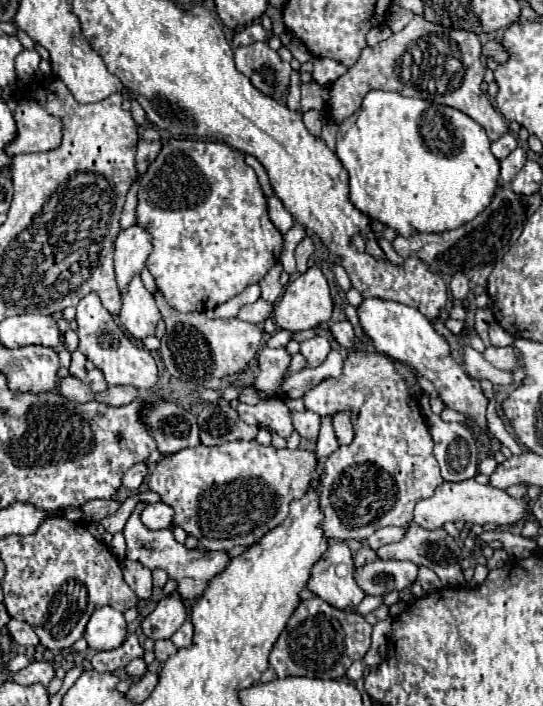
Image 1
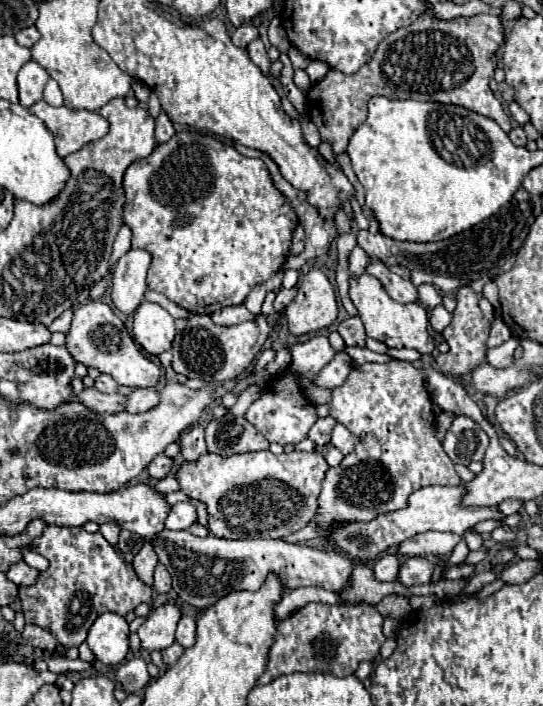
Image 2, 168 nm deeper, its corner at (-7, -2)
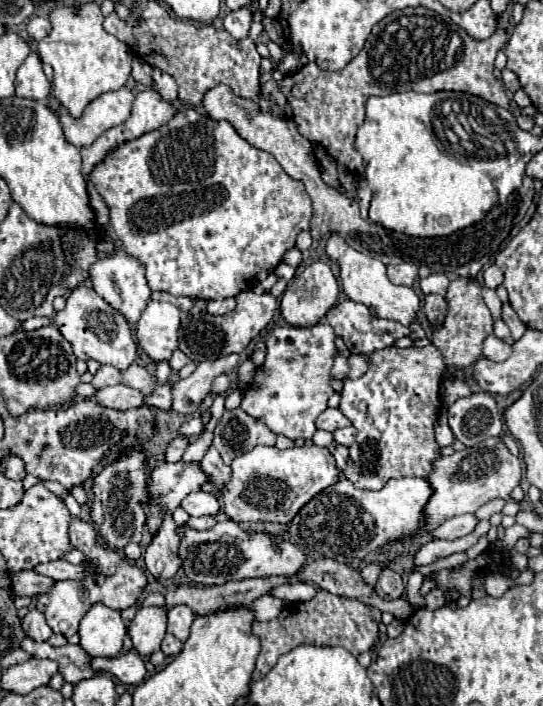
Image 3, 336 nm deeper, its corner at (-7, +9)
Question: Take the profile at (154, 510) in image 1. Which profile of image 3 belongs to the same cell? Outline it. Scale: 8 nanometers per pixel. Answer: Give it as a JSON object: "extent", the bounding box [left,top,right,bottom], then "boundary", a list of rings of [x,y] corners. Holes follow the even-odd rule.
{"extent":[181,491,219,517],"boundary":[[[195,491],[189,493],[183,501],[181,507],[191,515],[191,517],[201,517],[201,515],[217,515],[219,513],[219,499],[211,493]]]}

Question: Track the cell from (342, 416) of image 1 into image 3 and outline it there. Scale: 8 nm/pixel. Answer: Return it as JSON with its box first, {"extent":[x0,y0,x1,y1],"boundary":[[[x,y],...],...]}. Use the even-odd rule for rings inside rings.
{"extent":[333,425,355,447],"boundary":[[[349,425],[349,427],[337,429],[333,435],[335,435],[335,443],[341,443],[341,445],[349,447],[349,445],[353,445],[353,441],[355,441],[355,427]]]}

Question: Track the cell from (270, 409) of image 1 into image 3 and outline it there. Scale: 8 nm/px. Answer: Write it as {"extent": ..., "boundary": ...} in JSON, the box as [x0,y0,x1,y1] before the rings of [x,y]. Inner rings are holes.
{"extent":[241,323,335,439],"boundary":[[[317,323],[313,327],[275,327],[267,337],[267,359],[261,367],[257,367],[255,377],[243,395],[241,409],[263,421],[273,433],[281,433],[289,439],[309,439],[315,433],[317,415],[327,409],[327,399],[333,393],[329,381],[335,351],[335,333],[327,323]]]}

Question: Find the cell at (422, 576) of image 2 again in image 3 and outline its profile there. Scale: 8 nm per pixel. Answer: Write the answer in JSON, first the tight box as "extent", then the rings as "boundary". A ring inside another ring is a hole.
{"extent":[413,521,489,565],"boundary":[[[479,521],[479,525],[475,527],[473,533],[465,535],[465,537],[459,537],[455,541],[445,541],[445,539],[433,539],[429,543],[425,543],[417,553],[415,553],[415,559],[413,563],[415,565],[429,565],[441,557],[447,557],[451,553],[457,553],[457,551],[467,551],[471,545],[475,545],[479,541],[481,535],[485,535],[489,531],[489,521]]]}

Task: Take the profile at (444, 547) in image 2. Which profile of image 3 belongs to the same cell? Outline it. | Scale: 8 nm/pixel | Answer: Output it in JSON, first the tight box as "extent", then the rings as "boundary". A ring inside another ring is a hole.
{"extent":[429,515,477,539],"boundary":[[[461,515],[461,517],[451,517],[447,521],[443,521],[443,525],[439,525],[437,529],[433,529],[429,535],[433,539],[459,539],[459,537],[465,537],[469,535],[477,525],[477,519],[475,515]]]}

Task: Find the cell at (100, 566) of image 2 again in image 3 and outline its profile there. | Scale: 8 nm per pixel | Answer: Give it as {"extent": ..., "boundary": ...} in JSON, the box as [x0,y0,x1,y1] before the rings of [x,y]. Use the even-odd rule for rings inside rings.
{"extent":[37,517,147,637],"boundary":[[[73,517],[69,523],[69,541],[75,549],[85,553],[85,561],[83,567],[89,571],[87,577],[83,579],[67,579],[67,581],[55,581],[53,587],[39,595],[37,599],[37,609],[45,615],[49,627],[55,633],[63,633],[65,637],[71,637],[77,633],[79,621],[85,617],[85,613],[95,605],[95,603],[103,603],[111,609],[123,611],[127,607],[131,607],[141,591],[147,585],[147,577],[145,577],[145,569],[129,563],[127,557],[121,557],[115,549],[107,547],[107,545],[99,545],[97,541],[97,529],[91,521],[83,521],[79,517]]]}

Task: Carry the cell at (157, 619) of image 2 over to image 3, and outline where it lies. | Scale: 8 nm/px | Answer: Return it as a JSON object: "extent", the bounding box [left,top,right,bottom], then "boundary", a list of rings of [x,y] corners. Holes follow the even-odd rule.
{"extent":[127,607,167,657],"boundary":[[[141,607],[127,631],[133,639],[135,651],[143,657],[149,657],[153,651],[159,649],[167,633],[167,609],[165,607]]]}

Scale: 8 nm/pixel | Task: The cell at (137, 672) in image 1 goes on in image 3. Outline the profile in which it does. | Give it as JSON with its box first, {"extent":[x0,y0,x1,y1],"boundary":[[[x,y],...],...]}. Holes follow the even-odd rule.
{"extent":[91,651,145,685],"boundary":[[[127,651],[111,659],[95,657],[91,659],[91,667],[101,673],[115,675],[123,685],[139,685],[145,679],[145,661],[137,651]]]}

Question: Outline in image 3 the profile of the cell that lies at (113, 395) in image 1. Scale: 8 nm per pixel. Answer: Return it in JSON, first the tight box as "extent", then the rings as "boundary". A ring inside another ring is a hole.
{"extent":[143,383,171,411],"boundary":[[[157,383],[153,393],[143,397],[143,403],[149,405],[149,407],[157,407],[157,409],[169,411],[169,407],[171,407],[171,385],[169,383],[163,383],[163,385]]]}

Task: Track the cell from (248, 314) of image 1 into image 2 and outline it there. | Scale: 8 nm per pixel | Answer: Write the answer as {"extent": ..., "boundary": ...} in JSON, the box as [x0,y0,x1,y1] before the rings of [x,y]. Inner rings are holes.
{"extent":[211,304,253,326],"boundary":[[[243,304],[229,306],[229,308],[223,308],[223,310],[211,314],[211,320],[219,326],[235,326],[235,324],[241,324],[243,320],[251,320],[251,318],[253,316],[247,312],[247,308]]]}

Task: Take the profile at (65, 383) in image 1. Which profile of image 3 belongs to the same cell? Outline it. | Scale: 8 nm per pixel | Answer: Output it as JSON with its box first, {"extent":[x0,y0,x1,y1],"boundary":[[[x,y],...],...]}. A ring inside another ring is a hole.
{"extent":[93,383,143,409],"boundary":[[[121,383],[97,389],[93,397],[101,405],[111,407],[111,409],[131,409],[131,407],[139,407],[143,403],[143,395],[137,389],[131,389]]]}

